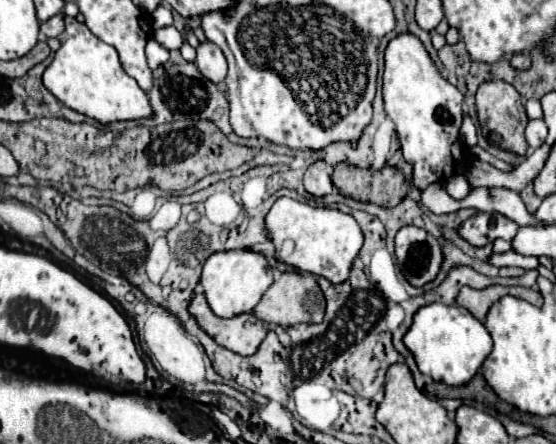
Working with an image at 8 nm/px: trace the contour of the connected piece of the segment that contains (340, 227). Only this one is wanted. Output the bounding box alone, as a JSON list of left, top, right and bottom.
[265,197,363,285]

